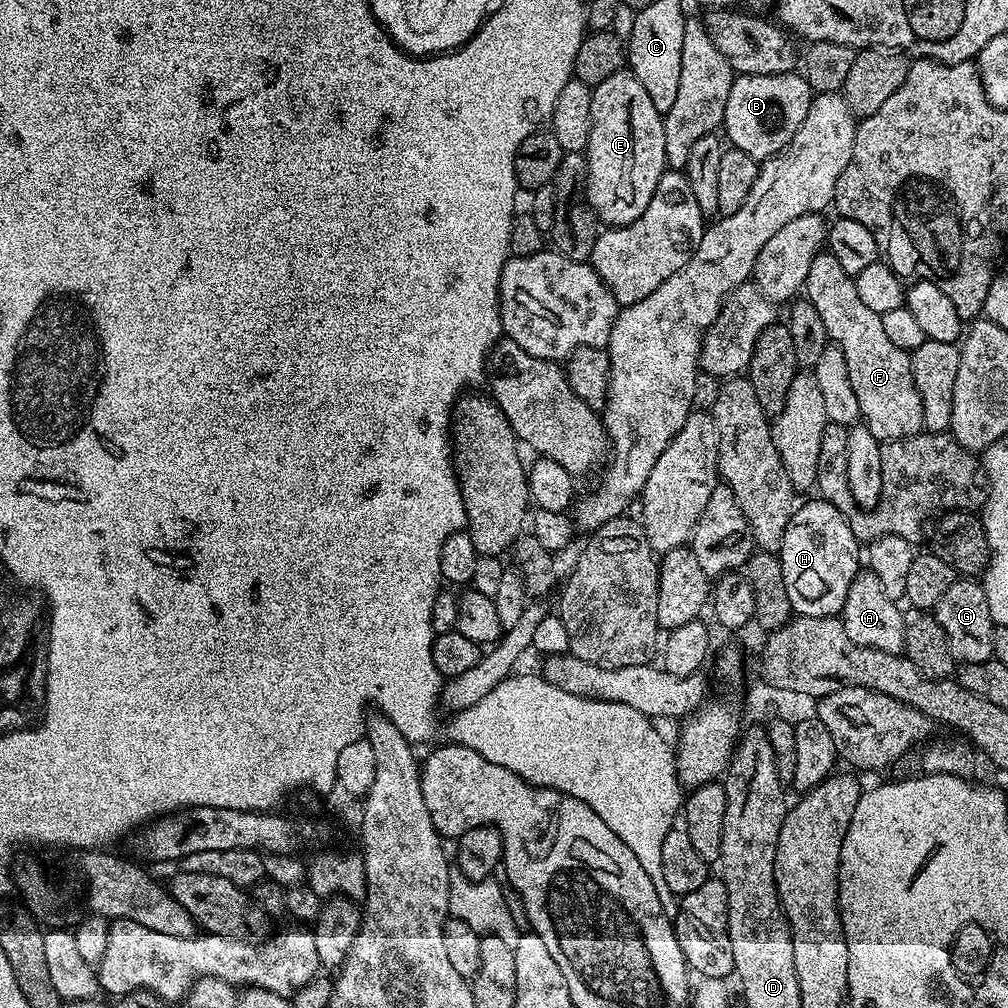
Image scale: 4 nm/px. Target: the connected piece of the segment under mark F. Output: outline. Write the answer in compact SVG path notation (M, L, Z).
M821 250L810 262L810 274L806 274L806 282L803 291L806 298L818 310L822 318L822 326L826 326L826 334L829 341L835 347L842 350L846 358L846 370L850 370L850 386L854 386L854 394L858 394L858 406L862 423L874 434L874 438L881 442L889 440L905 440L908 436L916 436L925 431L922 418L922 398L918 394L918 386L914 382L912 373L912 358L905 352L901 345L894 343L890 334L886 334L886 326L882 326L882 316L874 310L870 310L858 298L858 290L853 277L838 266L838 258L834 258L831 252Z

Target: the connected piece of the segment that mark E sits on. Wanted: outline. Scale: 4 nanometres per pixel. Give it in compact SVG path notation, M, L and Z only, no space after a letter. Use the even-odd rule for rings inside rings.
M621 70L610 74L606 82L592 88L590 102L590 138L586 149L588 161L588 179L586 181L586 204L596 214L601 225L621 228L624 224L634 222L650 206L656 187L664 177L668 159L666 158L666 138L664 137L664 117L654 110L650 94L638 82L631 70Z

